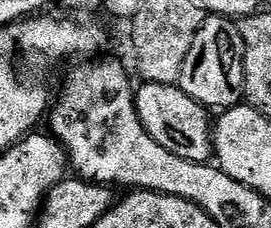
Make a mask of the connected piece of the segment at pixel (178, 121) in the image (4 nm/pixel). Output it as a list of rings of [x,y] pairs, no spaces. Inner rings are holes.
[[[145,82],[135,90],[137,111],[143,128],[167,152],[183,160],[208,163],[214,157],[212,132],[214,123],[209,122],[210,111],[197,103],[191,96],[183,93],[180,85],[168,86]]]

